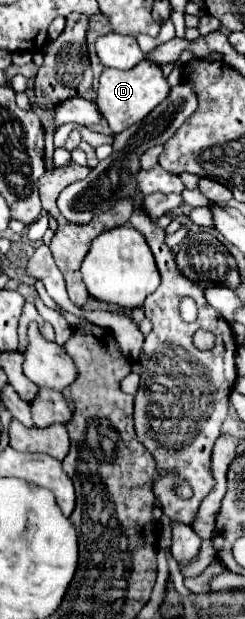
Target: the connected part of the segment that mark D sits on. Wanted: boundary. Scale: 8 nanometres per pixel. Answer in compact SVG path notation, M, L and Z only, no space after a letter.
M142 60L130 70L118 70L118 68L104 68L100 76L100 86L96 90L96 104L106 118L108 126L114 132L122 132L130 128L132 124L144 120L170 92L170 86L166 78L162 76L162 70L158 64L150 60Z

